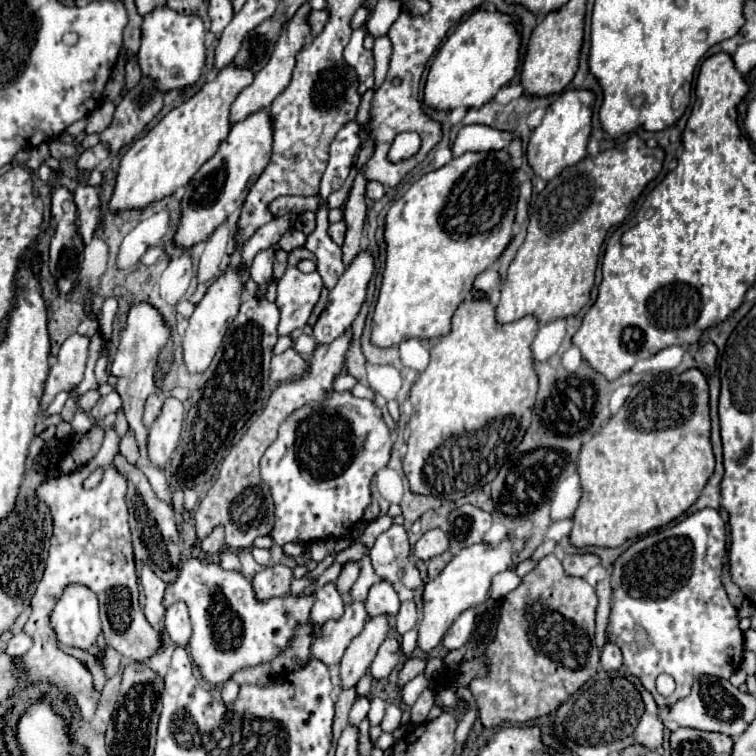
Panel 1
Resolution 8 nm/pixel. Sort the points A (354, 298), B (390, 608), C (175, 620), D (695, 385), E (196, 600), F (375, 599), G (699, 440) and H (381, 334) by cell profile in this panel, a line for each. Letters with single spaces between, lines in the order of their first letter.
A
B F
C
D G
E
H

